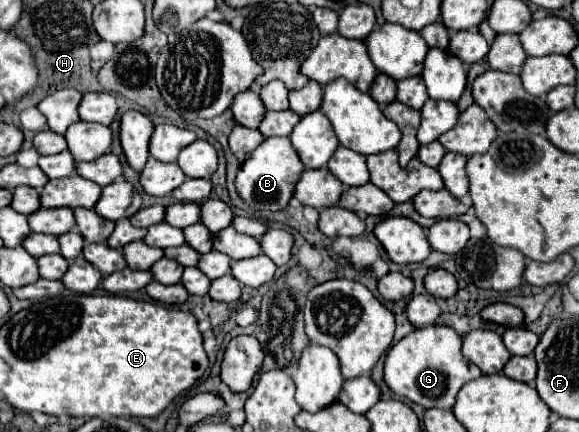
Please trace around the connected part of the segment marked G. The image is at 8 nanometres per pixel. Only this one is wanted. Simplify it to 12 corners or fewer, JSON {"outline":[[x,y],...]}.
{"outline":[[427,326],[385,356],[385,382],[423,408],[453,408],[481,370],[461,336]]}

